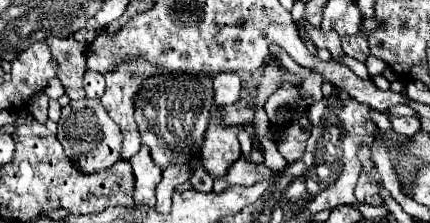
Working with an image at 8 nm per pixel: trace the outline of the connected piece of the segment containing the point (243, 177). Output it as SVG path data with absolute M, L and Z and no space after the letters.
M239 158L227 172L225 178L219 178L215 180L215 186L213 186L213 192L223 192L227 190L229 186L253 186L257 182L263 182L263 180L271 180L273 178L273 172L269 168L265 168L263 164L253 164L253 162L247 162L243 158Z

